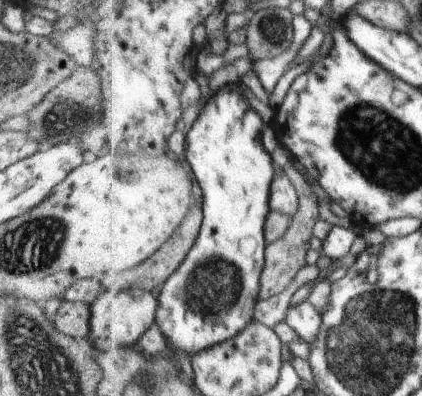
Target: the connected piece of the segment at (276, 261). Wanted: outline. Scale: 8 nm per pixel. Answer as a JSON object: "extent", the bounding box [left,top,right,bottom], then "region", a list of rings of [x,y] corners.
{"extent":[260,161,320,300],"region":[[[290,161],[286,165],[286,173],[295,182],[295,186],[299,189],[300,197],[302,197],[299,212],[293,218],[293,223],[289,227],[288,233],[280,240],[270,243],[267,247],[267,267],[263,273],[262,289],[260,299],[267,300],[274,296],[284,293],[294,283],[300,272],[308,265],[308,253],[317,245],[312,241],[314,237],[314,227],[320,220],[320,199],[316,195],[316,191],[312,189],[312,185],[308,183],[308,179],[296,169],[294,161]]]}

